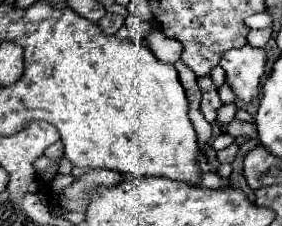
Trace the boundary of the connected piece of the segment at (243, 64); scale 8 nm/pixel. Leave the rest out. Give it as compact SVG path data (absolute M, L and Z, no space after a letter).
M250 45L230 49L220 59L220 67L226 71L226 83L232 87L234 95L242 101L252 101L258 95L264 65L266 53Z

